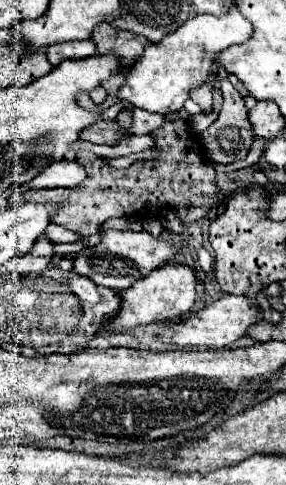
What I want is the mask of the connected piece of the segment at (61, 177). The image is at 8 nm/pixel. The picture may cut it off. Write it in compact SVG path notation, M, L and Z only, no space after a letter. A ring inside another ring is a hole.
M56 162L50 164L46 170L42 170L22 192L28 188L64 188L64 186L74 186L84 180L84 168L78 162Z

